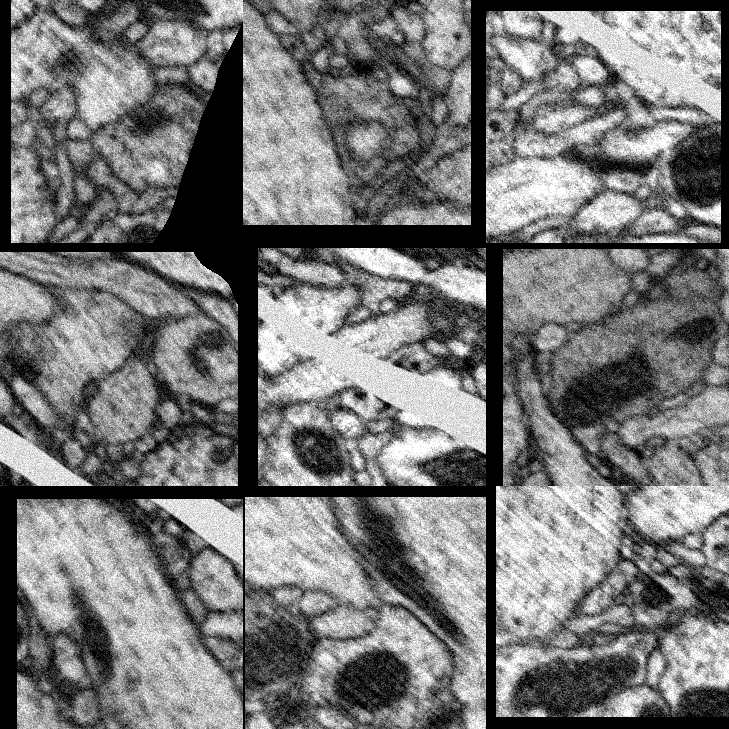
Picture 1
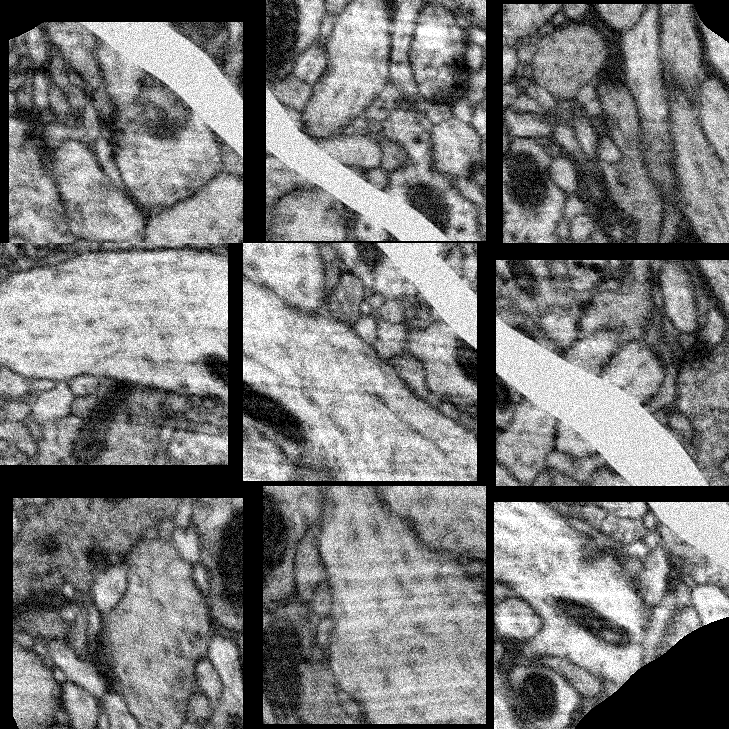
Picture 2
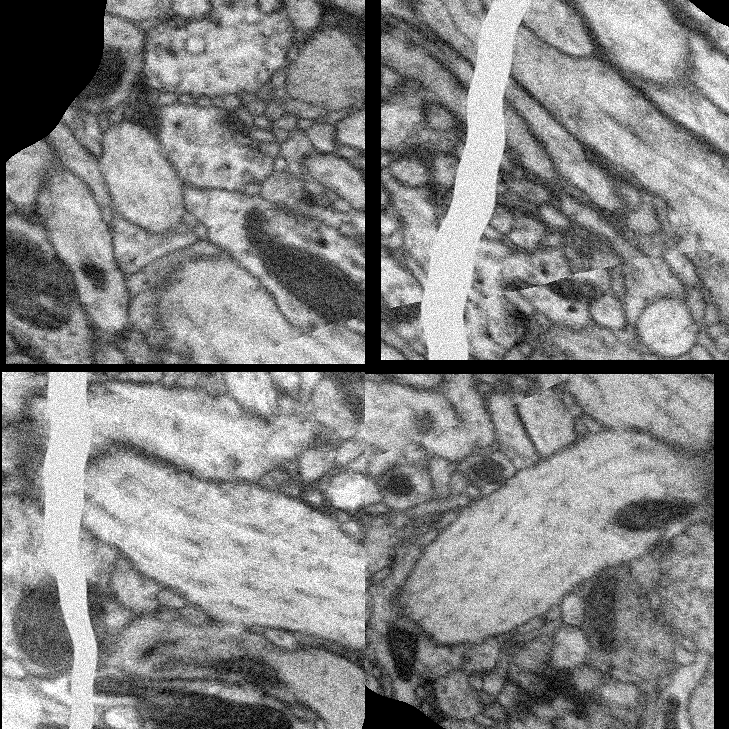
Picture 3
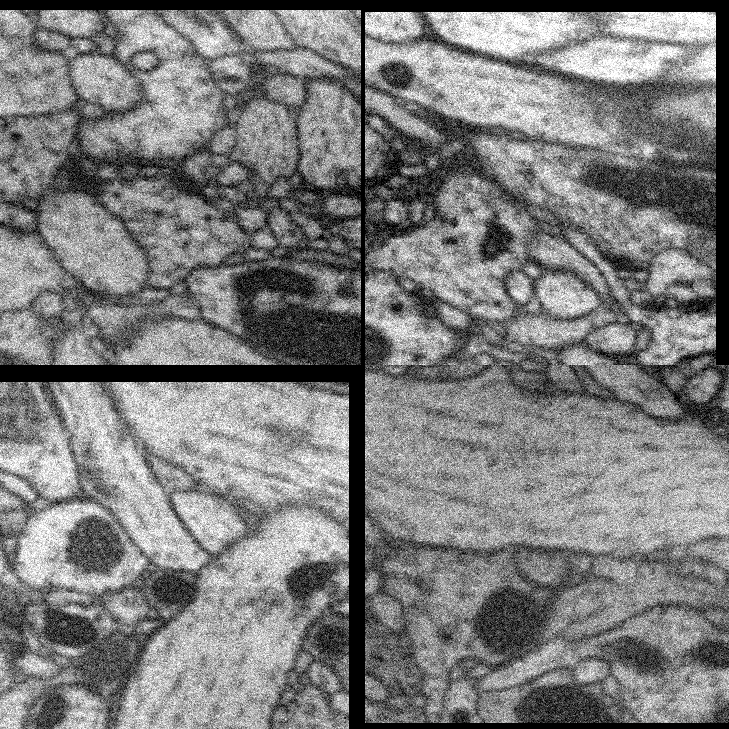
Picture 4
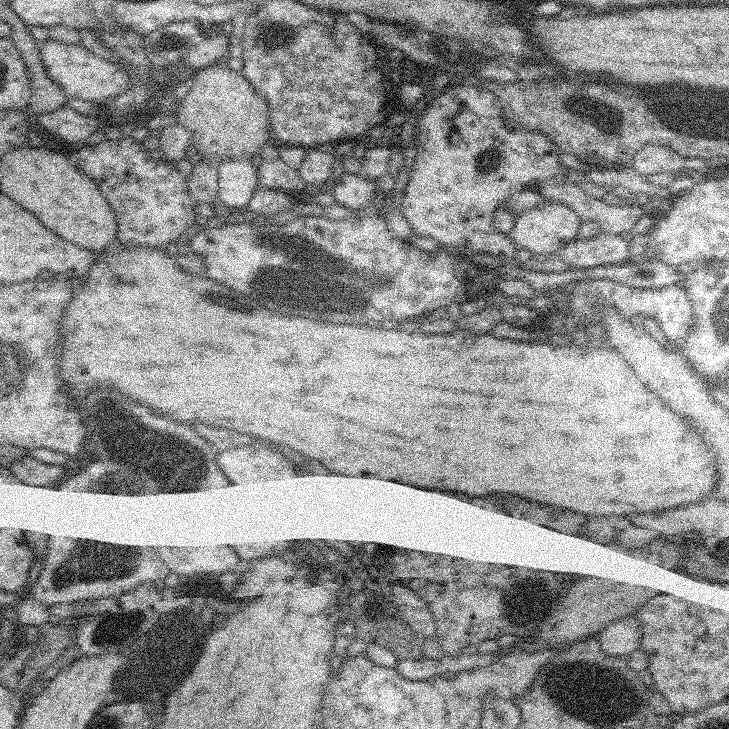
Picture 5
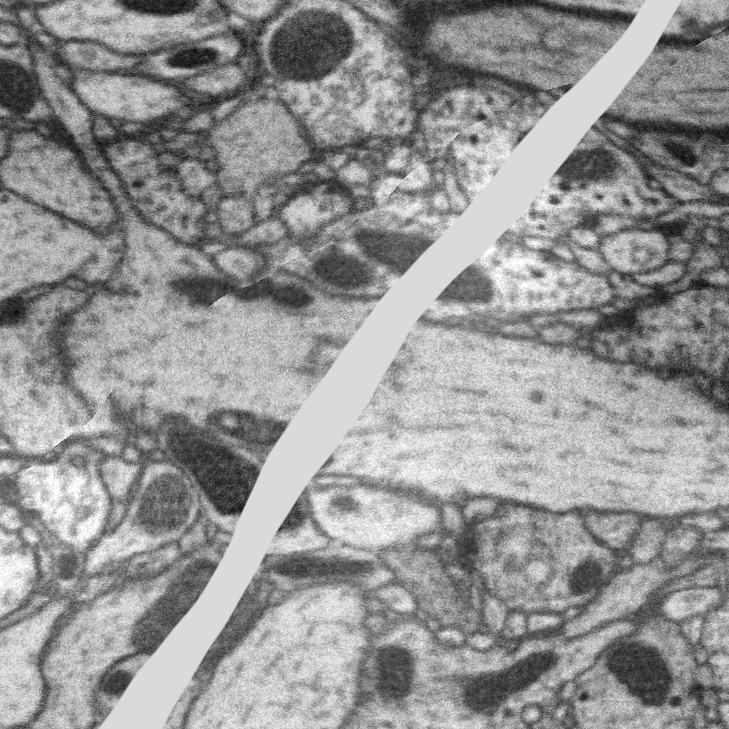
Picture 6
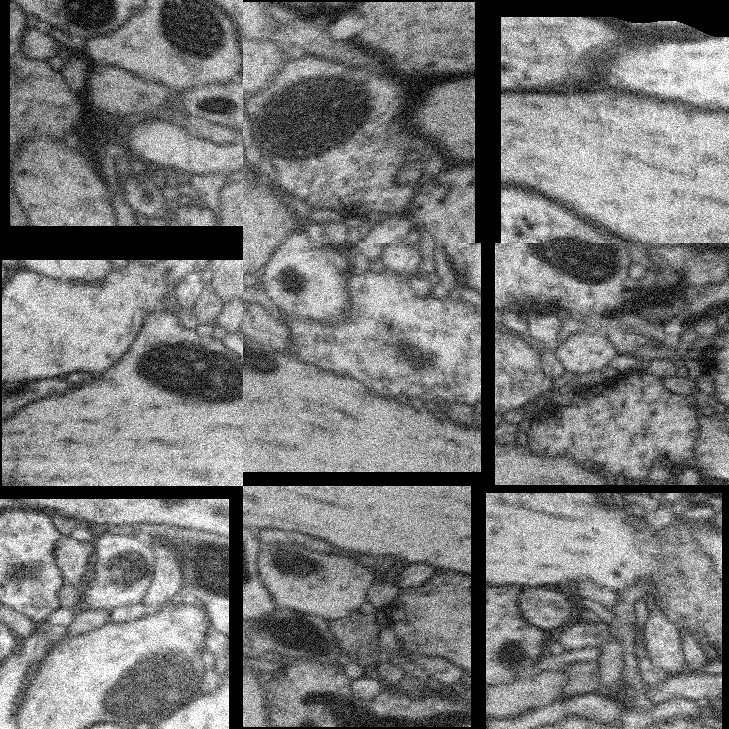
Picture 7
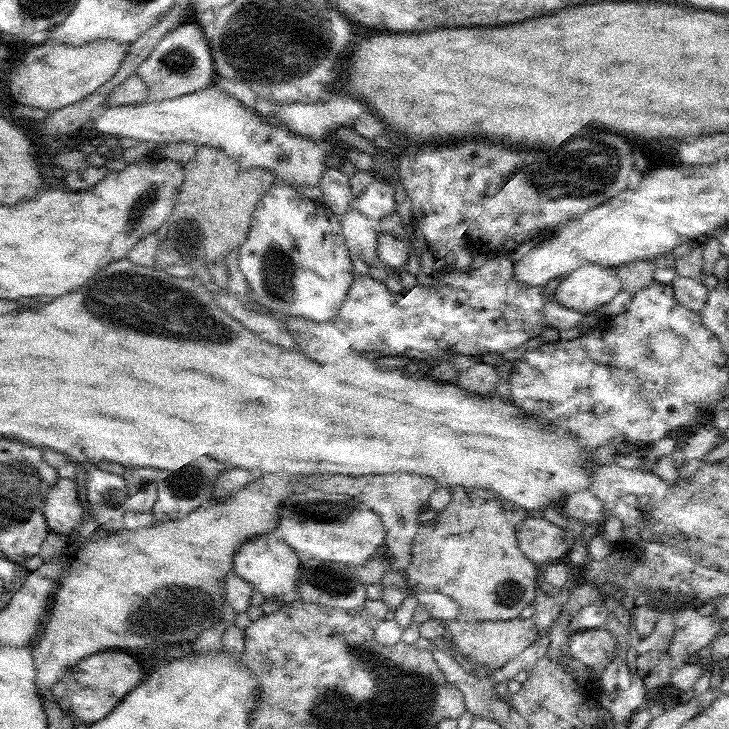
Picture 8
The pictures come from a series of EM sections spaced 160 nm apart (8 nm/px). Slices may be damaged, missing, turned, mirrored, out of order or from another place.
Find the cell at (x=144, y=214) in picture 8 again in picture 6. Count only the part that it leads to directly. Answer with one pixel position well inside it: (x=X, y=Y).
(x=9, y=241)

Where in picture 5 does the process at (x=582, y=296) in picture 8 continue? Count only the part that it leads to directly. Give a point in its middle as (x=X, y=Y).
(x=549, y=230)

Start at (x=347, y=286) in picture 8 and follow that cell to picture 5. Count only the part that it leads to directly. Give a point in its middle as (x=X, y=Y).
(x=269, y=203)

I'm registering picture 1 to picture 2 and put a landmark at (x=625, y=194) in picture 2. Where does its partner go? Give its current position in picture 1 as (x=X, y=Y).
(x=480, y=337)

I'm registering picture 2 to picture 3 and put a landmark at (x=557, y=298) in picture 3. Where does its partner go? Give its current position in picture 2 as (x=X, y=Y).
(x=527, y=309)

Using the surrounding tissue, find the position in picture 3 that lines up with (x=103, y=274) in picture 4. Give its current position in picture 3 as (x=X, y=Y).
(x=135, y=184)

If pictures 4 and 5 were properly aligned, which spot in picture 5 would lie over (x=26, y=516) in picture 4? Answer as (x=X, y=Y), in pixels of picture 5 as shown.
(x=49, y=484)

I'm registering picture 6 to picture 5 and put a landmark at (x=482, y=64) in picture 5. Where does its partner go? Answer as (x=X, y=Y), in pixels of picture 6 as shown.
(x=495, y=66)

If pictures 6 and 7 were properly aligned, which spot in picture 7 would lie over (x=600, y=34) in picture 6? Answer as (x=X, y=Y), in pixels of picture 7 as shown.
(x=660, y=133)

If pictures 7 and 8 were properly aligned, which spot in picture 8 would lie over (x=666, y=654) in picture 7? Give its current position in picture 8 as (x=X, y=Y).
(x=643, y=585)

